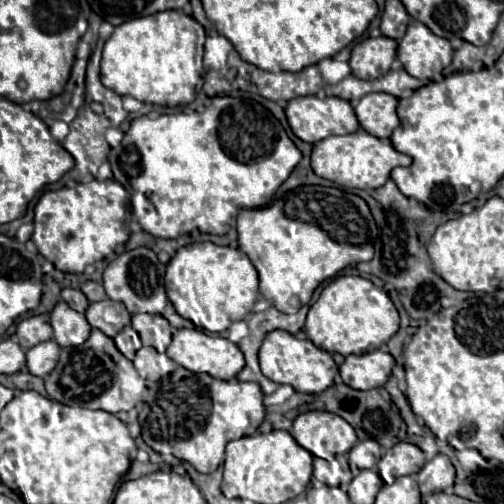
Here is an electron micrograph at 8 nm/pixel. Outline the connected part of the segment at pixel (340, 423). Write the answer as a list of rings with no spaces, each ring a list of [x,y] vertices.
[[[305,412],[305,414],[297,416],[293,422],[291,436],[297,440],[299,446],[303,446],[313,456],[319,456],[323,460],[333,460],[337,454],[347,454],[353,448],[353,444],[357,442],[357,434],[355,434],[353,426],[349,426],[349,422],[345,422],[343,418],[337,418],[335,414],[329,414],[329,412]]]

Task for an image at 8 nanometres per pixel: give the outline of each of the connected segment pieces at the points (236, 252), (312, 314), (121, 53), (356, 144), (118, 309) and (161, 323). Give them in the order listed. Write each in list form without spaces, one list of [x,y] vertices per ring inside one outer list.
[[[213,242],[189,244],[179,248],[167,264],[165,290],[177,314],[191,320],[195,328],[223,332],[233,322],[251,314],[259,298],[259,274],[239,248],[217,246]]]
[[[339,276],[339,278],[331,280],[323,288],[319,300],[309,308],[307,320],[305,320],[305,334],[317,348],[321,348],[329,354],[339,352],[343,356],[373,352],[373,350],[381,348],[397,330],[399,330],[399,312],[397,312],[395,304],[391,302],[391,298],[387,296],[385,290],[377,288],[371,280],[365,280],[361,276]]]
[[[165,10],[123,22],[103,46],[101,82],[121,94],[159,106],[193,102],[204,84],[203,54],[206,32],[181,10]]]
[[[359,128],[353,134],[343,134],[343,136],[329,136],[313,146],[313,156],[311,156],[311,166],[317,176],[335,182],[337,186],[345,188],[381,188],[389,176],[391,170],[397,166],[411,166],[411,158],[407,154],[397,152],[389,142],[371,136],[363,128]]]
[[[109,298],[89,304],[85,316],[93,328],[99,328],[109,338],[117,336],[123,326],[131,324],[131,314],[127,312],[127,308],[121,302],[113,302]]]
[[[135,314],[133,328],[141,336],[143,346],[153,346],[157,352],[166,352],[171,342],[171,326],[157,314]]]

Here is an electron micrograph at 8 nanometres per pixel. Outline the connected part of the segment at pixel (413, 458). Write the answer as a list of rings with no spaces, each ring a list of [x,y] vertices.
[[[399,442],[397,446],[389,448],[385,456],[377,464],[377,472],[385,484],[391,484],[399,476],[411,476],[421,470],[425,464],[423,452],[409,442]]]

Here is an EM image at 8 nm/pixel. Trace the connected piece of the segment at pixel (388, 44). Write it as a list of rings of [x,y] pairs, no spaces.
[[[387,36],[367,38],[359,42],[353,52],[349,66],[353,74],[361,80],[375,80],[389,72],[391,62],[397,56],[397,42]]]

